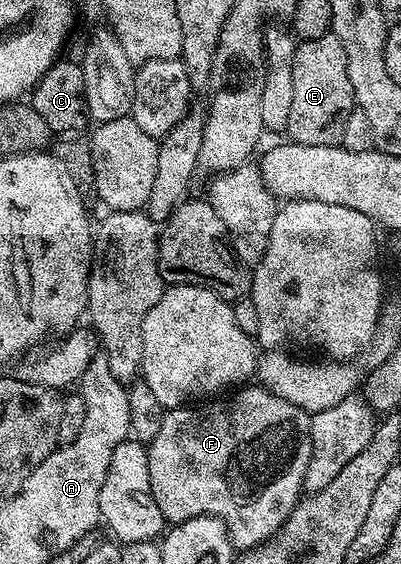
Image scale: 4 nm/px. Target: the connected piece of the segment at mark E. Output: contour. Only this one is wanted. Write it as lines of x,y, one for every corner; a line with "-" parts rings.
334,31
320,38
301,41
292,58
292,110
285,135
304,146
339,146
344,138
344,122
354,112
354,91
348,78
348,54

